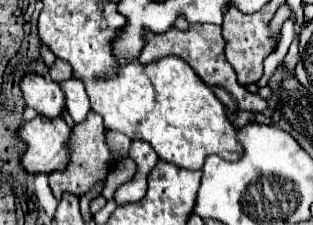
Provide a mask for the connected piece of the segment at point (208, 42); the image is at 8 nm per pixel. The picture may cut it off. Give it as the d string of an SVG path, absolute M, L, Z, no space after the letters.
M191 26L189 32L179 32L177 28L173 28L173 30L169 30L169 34L147 34L145 36L145 50L139 56L139 62L143 66L147 66L147 64L153 64L165 56L177 56L177 58L185 60L201 76L201 80L205 84L221 86L221 88L229 90L235 96L241 110L265 114L267 112L267 100L261 96L249 94L245 88L241 88L237 84L235 70L233 70L233 66L229 66L229 62L223 54L223 46L225 46L225 42L221 36L221 26Z

